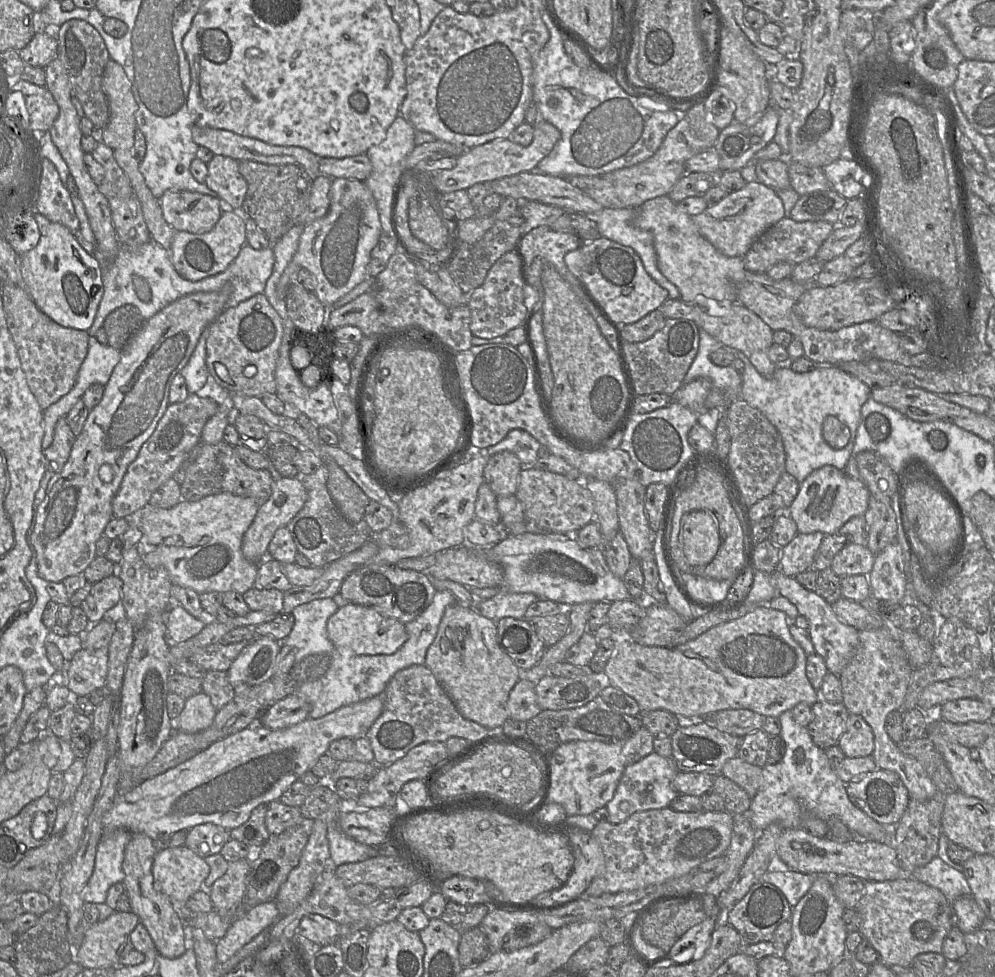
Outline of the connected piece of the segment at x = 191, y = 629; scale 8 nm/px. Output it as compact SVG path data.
M173 603L166 614L169 645L191 639L201 632L205 623L189 614L179 603Z

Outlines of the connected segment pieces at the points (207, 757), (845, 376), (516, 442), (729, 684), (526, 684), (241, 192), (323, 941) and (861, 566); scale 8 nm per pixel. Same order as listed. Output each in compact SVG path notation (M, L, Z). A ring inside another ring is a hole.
M384 693L340 707L320 718L307 718L293 726L272 730L261 724L252 724L214 742L194 757L164 773L146 779L132 789L119 793L112 807L104 814L102 824L106 832L126 829L130 833L144 833L154 841L163 841L180 830L213 823L232 830L245 823L260 804L279 800L281 795L299 778L311 771L318 759L326 754L329 745L340 738L365 737L384 708Z
M732 349L732 354L734 358L738 358L744 363L740 399L762 412L779 432L786 455L786 472L794 476L801 484L814 470L826 465L832 465L839 470L844 470L855 444L861 409L871 397L871 389L858 378L842 371L836 365L820 364L806 373L794 372L788 365L784 365L777 367L772 376L764 377L743 353ZM828 417L836 418L848 430L849 439L842 448L833 448L824 438L823 425Z
M522 429L511 430L499 443L487 447L487 453L493 455L501 451L514 453L523 466L533 466L539 458L540 443L530 433Z
M760 606L743 617L714 626L697 638L676 646L645 646L632 639L616 639L615 649L605 666L604 673L610 681L610 685L632 697L639 705L641 711L666 710L679 716L681 719L690 719L707 718L711 714L722 710L748 709L764 717L778 718L780 714L787 710L792 710L800 702L812 706L821 699L819 693L813 688L806 676L807 655L791 636L789 625L790 621L783 611Z
M519 679L507 700L506 709L509 718L528 722L541 712L535 686L529 680Z
M214 155L207 166L204 183L228 209L240 211L248 185L239 171L239 161L224 155Z
M308 913L300 921L297 934L322 946L337 943L340 924L318 914Z
M848 543L834 556L830 568L839 577L868 575L875 558L867 546Z

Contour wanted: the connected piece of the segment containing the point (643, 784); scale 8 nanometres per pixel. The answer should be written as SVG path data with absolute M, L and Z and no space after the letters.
M655 752L634 764L626 765L613 798L605 806L609 813L607 822L621 824L633 813L669 807L678 795L673 787L673 779L677 772L672 759Z

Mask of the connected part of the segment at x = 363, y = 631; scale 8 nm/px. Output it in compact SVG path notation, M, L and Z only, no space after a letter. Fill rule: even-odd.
M352 603L339 607L328 619L327 634L335 646L349 648L359 655L394 654L408 638L405 624L402 622L386 617L374 609Z

